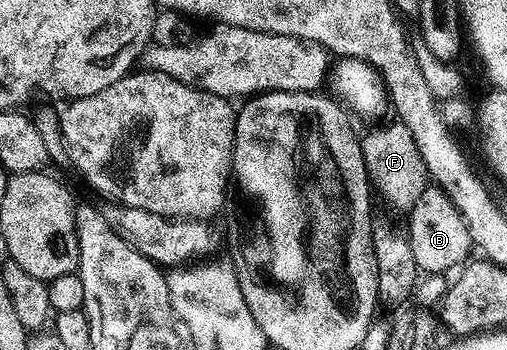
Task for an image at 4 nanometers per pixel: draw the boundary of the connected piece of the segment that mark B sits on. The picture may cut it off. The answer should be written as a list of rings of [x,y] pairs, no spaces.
[[[428,186],[416,199],[416,205],[407,213],[408,228],[406,235],[414,262],[421,273],[444,272],[447,268],[455,269],[469,259],[472,247],[472,233],[468,230],[468,221],[459,208],[439,186]]]

